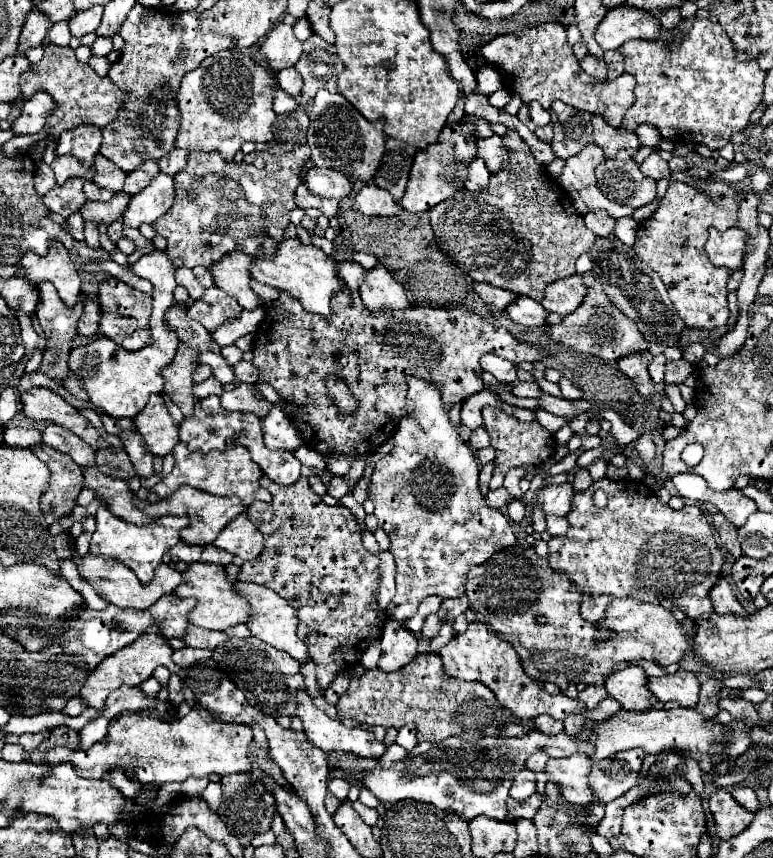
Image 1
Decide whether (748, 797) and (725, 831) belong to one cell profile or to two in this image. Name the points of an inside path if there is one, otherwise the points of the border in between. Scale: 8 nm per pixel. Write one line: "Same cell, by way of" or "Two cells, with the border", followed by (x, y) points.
Two cells, with the border (730, 789), (733, 798), (735, 798), (735, 800), (741, 806), (743, 806), (743, 808), (746, 808), (747, 810), (756, 813)

